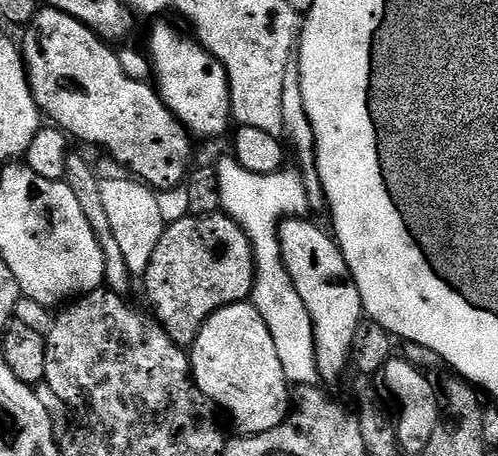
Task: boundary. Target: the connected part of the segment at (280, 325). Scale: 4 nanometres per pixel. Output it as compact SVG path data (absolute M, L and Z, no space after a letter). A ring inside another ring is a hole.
M229 155L215 165L219 179L219 195L221 208L226 217L230 217L247 235L253 248L253 264L257 267L257 277L253 281L251 304L263 315L267 323L267 331L271 331L271 339L275 339L275 351L279 351L279 363L283 365L286 379L297 387L317 385L322 380L317 370L317 352L313 342L313 320L307 315L307 307L303 307L303 299L299 299L299 291L287 271L284 259L281 257L281 226L283 219L301 219L309 209L309 193L305 190L302 174L288 173L252 173L237 162L236 156Z

